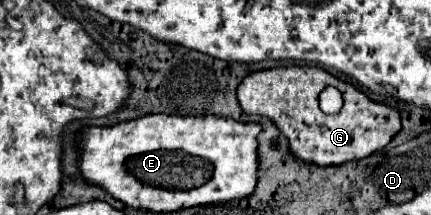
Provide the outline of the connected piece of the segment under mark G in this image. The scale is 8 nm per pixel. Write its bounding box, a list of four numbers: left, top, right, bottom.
[238,66,400,166]

